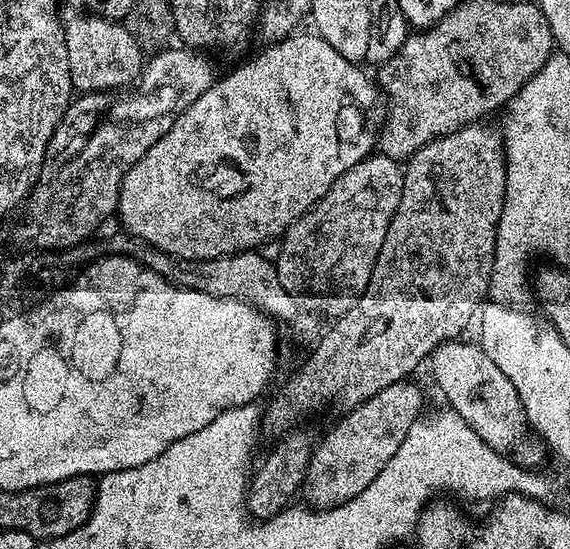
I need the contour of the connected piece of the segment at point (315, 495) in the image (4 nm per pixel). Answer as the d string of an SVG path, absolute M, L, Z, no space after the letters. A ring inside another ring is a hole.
M405 381L382 389L382 393L374 393L370 401L353 411L343 412L337 418L340 420L325 433L324 440L312 447L302 486L303 502L317 511L328 511L358 497L358 493L386 469L386 461L398 453L402 441L406 441L410 429L421 418L423 407L423 393L412 381Z

